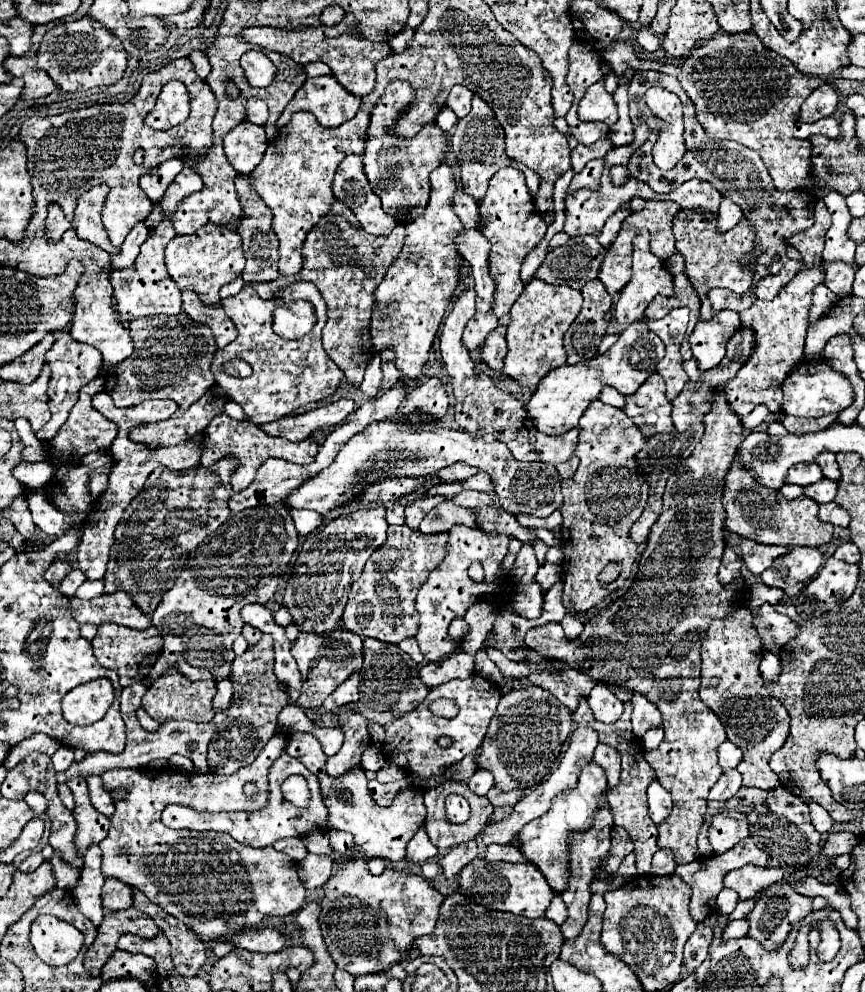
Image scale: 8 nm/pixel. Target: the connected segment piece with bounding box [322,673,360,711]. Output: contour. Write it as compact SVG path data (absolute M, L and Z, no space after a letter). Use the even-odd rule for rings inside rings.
M358 673L350 675L350 677L340 685L340 689L336 689L332 695L328 695L328 697L324 699L322 707L324 707L326 711L334 711L334 709L338 709L338 707L342 707L342 705L348 705L348 703L358 701L358 683L360 683Z

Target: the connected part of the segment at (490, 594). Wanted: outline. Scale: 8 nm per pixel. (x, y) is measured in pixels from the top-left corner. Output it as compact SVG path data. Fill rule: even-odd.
M454 525L448 535L450 537L446 543L446 557L432 571L428 581L420 587L418 597L416 597L416 609L420 613L420 629L418 629L416 641L420 645L424 659L434 661L434 663L462 647L460 639L454 641L448 637L448 627L450 627L452 619L464 617L466 611L470 609L470 605L474 605L476 601L498 603L500 595L506 591L504 587L498 585L500 583L498 579L502 575L502 571L500 571L502 561L508 555L508 537L488 535L488 533L474 531L464 525ZM472 561L480 561L484 565L484 571L486 571L484 583L474 583L468 577L468 567Z

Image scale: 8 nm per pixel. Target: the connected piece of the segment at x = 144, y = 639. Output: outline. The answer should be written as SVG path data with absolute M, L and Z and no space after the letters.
M104 623L98 627L92 647L94 647L94 655L96 655L98 663L104 669L112 669L118 673L120 687L130 687L132 683L148 677L152 665L158 661L158 657L162 653L162 637L156 631L156 627L138 631L138 629L128 629L128 627L114 625L114 623Z

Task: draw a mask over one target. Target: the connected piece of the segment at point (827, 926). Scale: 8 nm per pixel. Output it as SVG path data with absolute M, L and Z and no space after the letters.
M818 921L818 931L820 931L820 943L816 947L816 955L822 959L822 961L830 961L838 947L840 947L840 937L838 937L838 931L832 929L832 923L830 921Z

